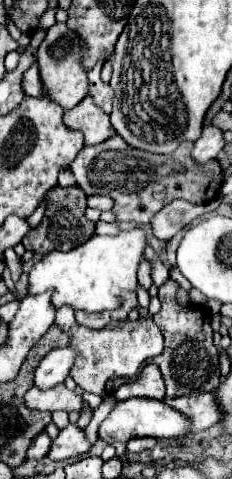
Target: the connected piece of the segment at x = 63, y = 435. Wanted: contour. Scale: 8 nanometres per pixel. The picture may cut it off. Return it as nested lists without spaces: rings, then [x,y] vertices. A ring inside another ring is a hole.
[[[68,424],[64,430],[60,430],[58,438],[52,440],[50,448],[50,458],[52,460],[68,460],[68,458],[78,458],[86,454],[92,448],[92,444],[86,438],[86,432],[78,428],[76,424]]]

